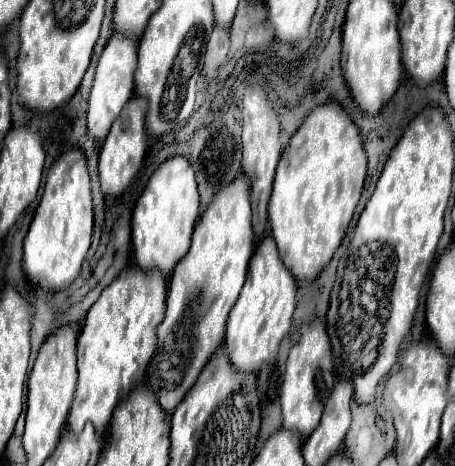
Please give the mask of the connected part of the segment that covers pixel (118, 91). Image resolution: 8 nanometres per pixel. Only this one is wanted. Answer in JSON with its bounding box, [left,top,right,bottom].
[87,34,137,142]

